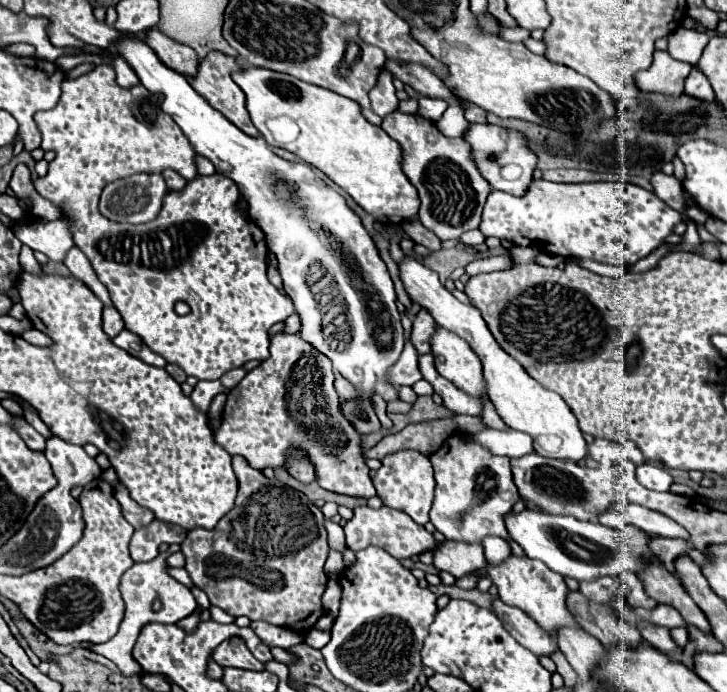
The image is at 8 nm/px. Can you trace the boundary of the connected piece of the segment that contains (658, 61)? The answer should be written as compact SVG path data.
M655 51L651 67L637 73L635 85L639 89L649 89L651 93L681 95L683 83L689 71L691 71L691 65L685 61L673 59L669 51Z

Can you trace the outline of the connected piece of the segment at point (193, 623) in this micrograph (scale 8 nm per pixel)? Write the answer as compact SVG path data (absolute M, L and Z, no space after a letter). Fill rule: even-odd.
M197 610L188 617L177 622L176 625L184 629L187 633L192 633L200 622L200 613L201 610Z

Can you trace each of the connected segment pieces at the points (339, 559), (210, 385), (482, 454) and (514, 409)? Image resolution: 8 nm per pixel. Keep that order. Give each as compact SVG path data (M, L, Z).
M330 550L328 558L324 565L324 570L327 575L332 579L339 578L339 575L343 573L344 561L343 556L335 550Z
M199 381L191 393L191 401L197 405L201 413L209 411L209 399L213 399L217 393L225 391L225 387L219 381Z
M465 433L449 435L443 445L429 455L435 469L435 501L431 507L431 523L445 539L481 543L485 537L495 535L511 541L505 527L505 515L519 501L517 487L511 475L511 459L493 455L487 447L479 445Z
M405 257L403 263L399 263L401 269L401 281L409 293L409 297L419 303L423 309L427 309L437 325L443 329L449 329L457 333L461 339L465 339L471 349L477 353L481 363L485 365L485 381L487 381L487 393L493 401L497 413L503 417L503 421L517 431L523 431L533 437L535 453L543 457L555 457L555 459L571 459L581 461L587 455L587 443L583 439L583 433L579 429L579 423L567 403L553 391L547 391L541 387L533 377L525 373L525 369L507 355L491 335L485 319L481 317L481 311L477 311L471 305L465 305L457 301L439 281L437 273L419 263L417 259Z

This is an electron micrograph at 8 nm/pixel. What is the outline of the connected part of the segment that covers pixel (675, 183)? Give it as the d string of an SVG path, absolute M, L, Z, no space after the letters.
M655 171L651 177L651 185L653 185L653 191L657 193L657 197L661 197L665 203L669 203L669 207L677 209L679 213L685 213L687 203L683 197L681 183L675 175L665 175L661 171Z

